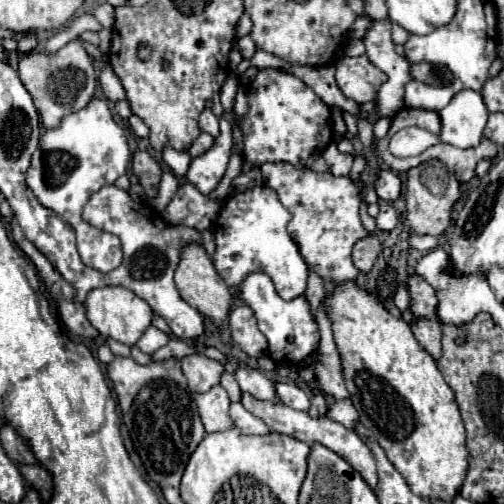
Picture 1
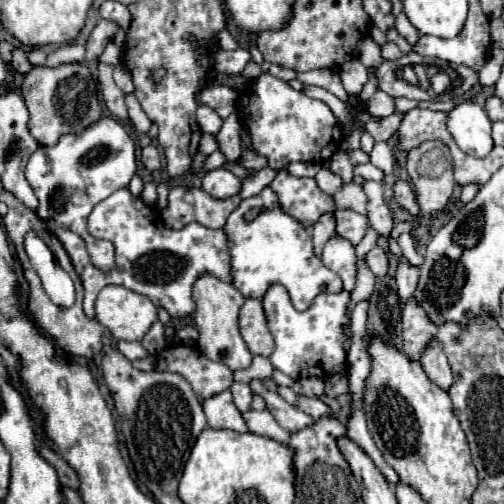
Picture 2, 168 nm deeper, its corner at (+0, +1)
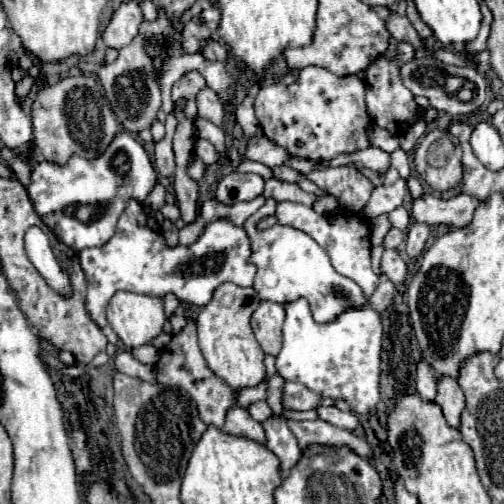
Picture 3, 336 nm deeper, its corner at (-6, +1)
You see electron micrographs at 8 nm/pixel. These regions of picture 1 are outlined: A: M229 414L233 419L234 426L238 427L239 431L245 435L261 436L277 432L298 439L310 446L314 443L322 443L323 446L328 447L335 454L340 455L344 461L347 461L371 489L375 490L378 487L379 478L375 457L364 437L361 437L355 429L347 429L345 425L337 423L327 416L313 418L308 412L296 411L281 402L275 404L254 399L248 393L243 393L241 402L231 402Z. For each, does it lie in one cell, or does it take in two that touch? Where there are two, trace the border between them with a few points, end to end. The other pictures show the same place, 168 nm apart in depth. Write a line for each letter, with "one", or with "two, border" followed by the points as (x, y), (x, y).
A: two, border (241, 402), (247, 410), (260, 417), (273, 431)

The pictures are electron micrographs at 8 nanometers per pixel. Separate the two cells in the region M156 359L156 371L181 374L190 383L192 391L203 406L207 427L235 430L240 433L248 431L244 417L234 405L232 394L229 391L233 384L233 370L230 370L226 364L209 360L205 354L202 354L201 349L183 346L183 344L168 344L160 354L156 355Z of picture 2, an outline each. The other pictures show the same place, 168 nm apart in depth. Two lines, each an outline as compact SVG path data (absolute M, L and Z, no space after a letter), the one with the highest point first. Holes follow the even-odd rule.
M168 344L156 355L156 359L156 371L181 374L190 383L200 402L220 392L229 391L233 384L233 370L222 362L209 360L199 348Z
M230 391L220 392L201 402L204 415L207 419L207 427L214 429L235 430L246 433L247 424L242 413L234 405Z

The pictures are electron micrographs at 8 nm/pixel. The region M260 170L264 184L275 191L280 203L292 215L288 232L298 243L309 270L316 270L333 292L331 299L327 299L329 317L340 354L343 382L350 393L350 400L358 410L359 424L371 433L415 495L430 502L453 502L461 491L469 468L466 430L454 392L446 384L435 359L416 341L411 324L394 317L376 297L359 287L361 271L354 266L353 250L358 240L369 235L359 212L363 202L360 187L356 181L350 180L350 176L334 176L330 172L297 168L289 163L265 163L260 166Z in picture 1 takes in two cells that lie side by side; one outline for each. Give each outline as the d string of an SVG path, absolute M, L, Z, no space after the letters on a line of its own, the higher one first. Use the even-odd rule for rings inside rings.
M265 163L260 166L264 184L270 187L278 195L280 203L290 211L292 219L288 224L288 232L298 243L303 259L309 266L309 270L316 270L324 278L328 287L338 286L347 281L358 281L361 271L354 266L353 250L358 240L365 239L369 235L362 224L360 206L362 205L360 187L356 181L350 180L350 176L334 176L330 172L317 172L309 168L297 168L289 163Z
M347 281L329 289L333 292L331 299L327 299L329 317L340 354L342 378L350 393L349 398L358 410L359 424L371 433L415 495L430 502L453 502L466 479L469 452L454 392L438 370L437 362L420 347L412 334L411 324L394 317L376 297L359 287L358 281Z

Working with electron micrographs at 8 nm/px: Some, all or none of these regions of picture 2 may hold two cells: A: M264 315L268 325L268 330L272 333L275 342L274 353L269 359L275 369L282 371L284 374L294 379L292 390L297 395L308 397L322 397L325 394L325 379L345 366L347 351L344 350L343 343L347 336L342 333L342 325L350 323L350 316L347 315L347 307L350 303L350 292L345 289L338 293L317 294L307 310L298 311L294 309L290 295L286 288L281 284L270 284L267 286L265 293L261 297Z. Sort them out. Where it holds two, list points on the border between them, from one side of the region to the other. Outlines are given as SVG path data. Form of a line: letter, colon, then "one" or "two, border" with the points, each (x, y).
A: two, border (294, 381), (310, 375), (316, 375), (324, 381)

